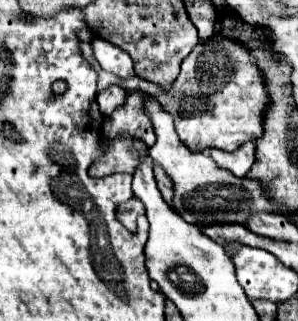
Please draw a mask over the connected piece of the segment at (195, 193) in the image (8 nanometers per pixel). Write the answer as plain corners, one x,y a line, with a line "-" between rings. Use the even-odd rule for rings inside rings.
144,93
144,109
148,109
148,117
152,121
156,143
150,147
150,157
164,167
164,171
174,181
174,209
180,217
194,225
212,225
212,223
244,223
252,211
272,211
278,213
278,207
266,199
264,189
258,181
248,177
240,179
220,169
208,151
192,153
182,145
172,117
162,109
162,105
150,95

